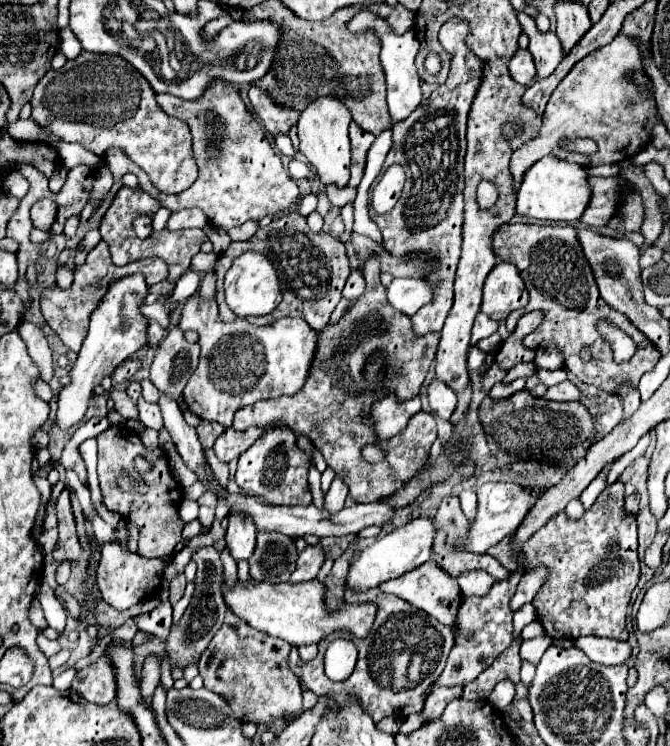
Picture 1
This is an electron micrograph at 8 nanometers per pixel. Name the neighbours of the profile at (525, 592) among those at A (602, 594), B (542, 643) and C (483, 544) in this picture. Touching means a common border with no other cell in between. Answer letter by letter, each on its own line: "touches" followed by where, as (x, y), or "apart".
A: touches (545, 578)
B: apart
C: apart

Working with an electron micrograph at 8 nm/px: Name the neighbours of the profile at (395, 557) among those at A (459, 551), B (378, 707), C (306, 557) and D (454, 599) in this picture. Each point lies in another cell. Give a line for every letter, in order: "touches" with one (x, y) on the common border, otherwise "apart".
A: touches (435, 535)
B: touches (361, 589)
C: apart
D: touches (404, 572)

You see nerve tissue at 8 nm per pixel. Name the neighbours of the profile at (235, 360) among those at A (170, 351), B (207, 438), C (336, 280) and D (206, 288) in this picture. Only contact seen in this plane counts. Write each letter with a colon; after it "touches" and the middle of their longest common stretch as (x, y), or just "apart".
A: touches (194, 370)
B: touches (215, 420)
C: touches (280, 319)
D: touches (204, 298)

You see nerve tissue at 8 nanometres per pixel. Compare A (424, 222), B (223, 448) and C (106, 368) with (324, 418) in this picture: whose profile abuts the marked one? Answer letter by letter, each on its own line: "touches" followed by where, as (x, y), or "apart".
A: touches (420, 336)
B: touches (261, 425)
C: apart

